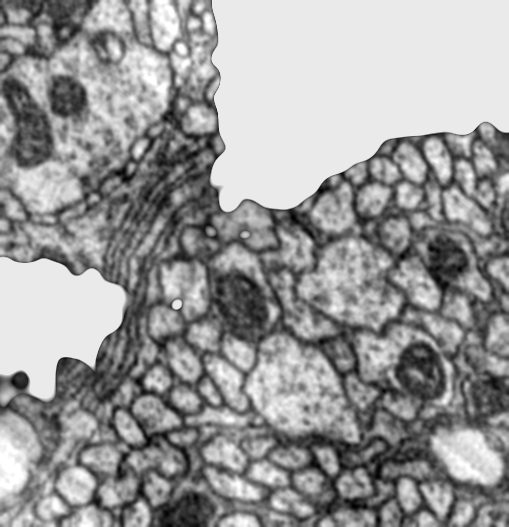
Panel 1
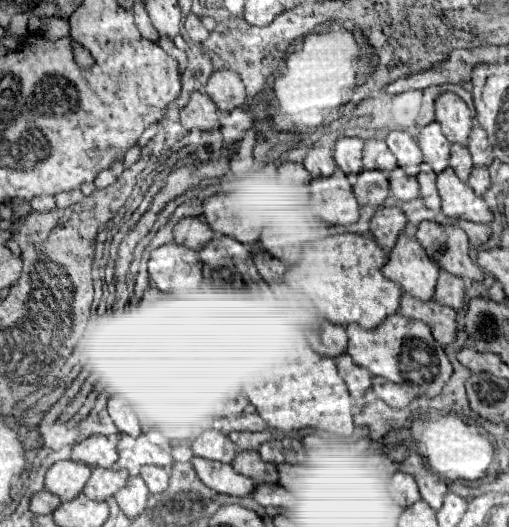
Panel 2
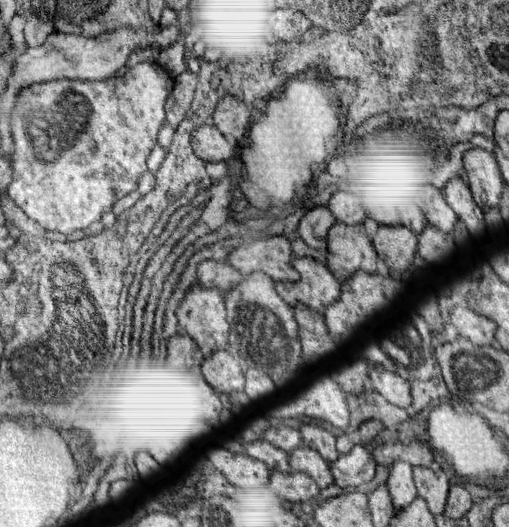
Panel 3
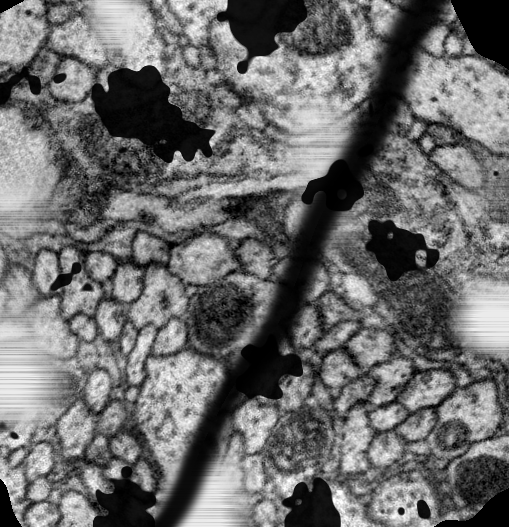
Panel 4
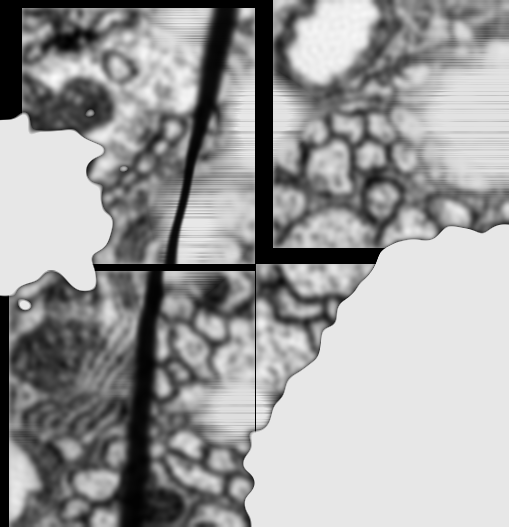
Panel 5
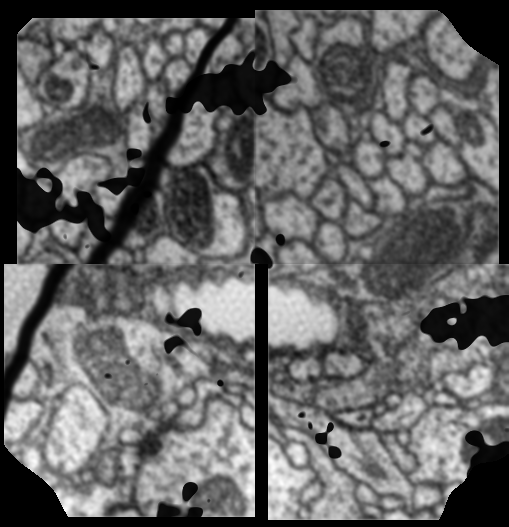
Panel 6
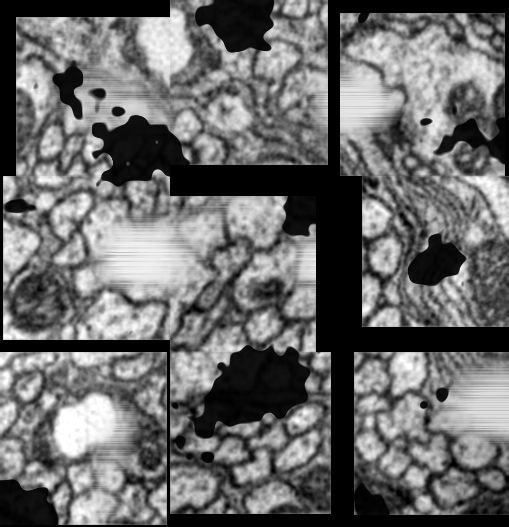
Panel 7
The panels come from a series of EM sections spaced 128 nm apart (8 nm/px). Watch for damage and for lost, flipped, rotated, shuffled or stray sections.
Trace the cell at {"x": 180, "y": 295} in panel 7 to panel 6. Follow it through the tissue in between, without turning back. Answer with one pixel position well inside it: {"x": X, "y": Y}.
{"x": 278, "y": 153}

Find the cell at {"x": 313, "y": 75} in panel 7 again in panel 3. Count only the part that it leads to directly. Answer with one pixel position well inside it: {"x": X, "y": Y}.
{"x": 207, "y": 143}

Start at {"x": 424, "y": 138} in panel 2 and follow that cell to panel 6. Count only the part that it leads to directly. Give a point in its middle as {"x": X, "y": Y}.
{"x": 406, "y": 171}

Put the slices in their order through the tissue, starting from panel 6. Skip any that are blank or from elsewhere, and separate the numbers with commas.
6, 4, 3, 1, 2, 5, 7

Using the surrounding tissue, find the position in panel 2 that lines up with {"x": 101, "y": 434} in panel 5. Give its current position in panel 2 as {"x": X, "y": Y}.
{"x": 64, "y": 422}

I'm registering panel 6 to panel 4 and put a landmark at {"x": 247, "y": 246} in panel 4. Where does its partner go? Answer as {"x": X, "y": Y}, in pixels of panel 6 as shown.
{"x": 194, "y": 267}

